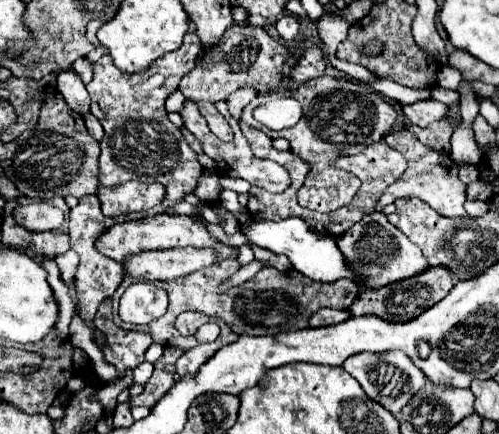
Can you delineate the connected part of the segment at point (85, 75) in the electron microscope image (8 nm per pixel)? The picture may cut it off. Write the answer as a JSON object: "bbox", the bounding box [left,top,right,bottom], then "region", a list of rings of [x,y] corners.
{"bbox":[72,58,92,84],"region":[[[78,58],[78,60],[72,64],[72,68],[74,68],[74,72],[80,76],[80,80],[82,80],[84,84],[88,84],[88,82],[92,80],[92,62],[90,62],[90,60]]]}

